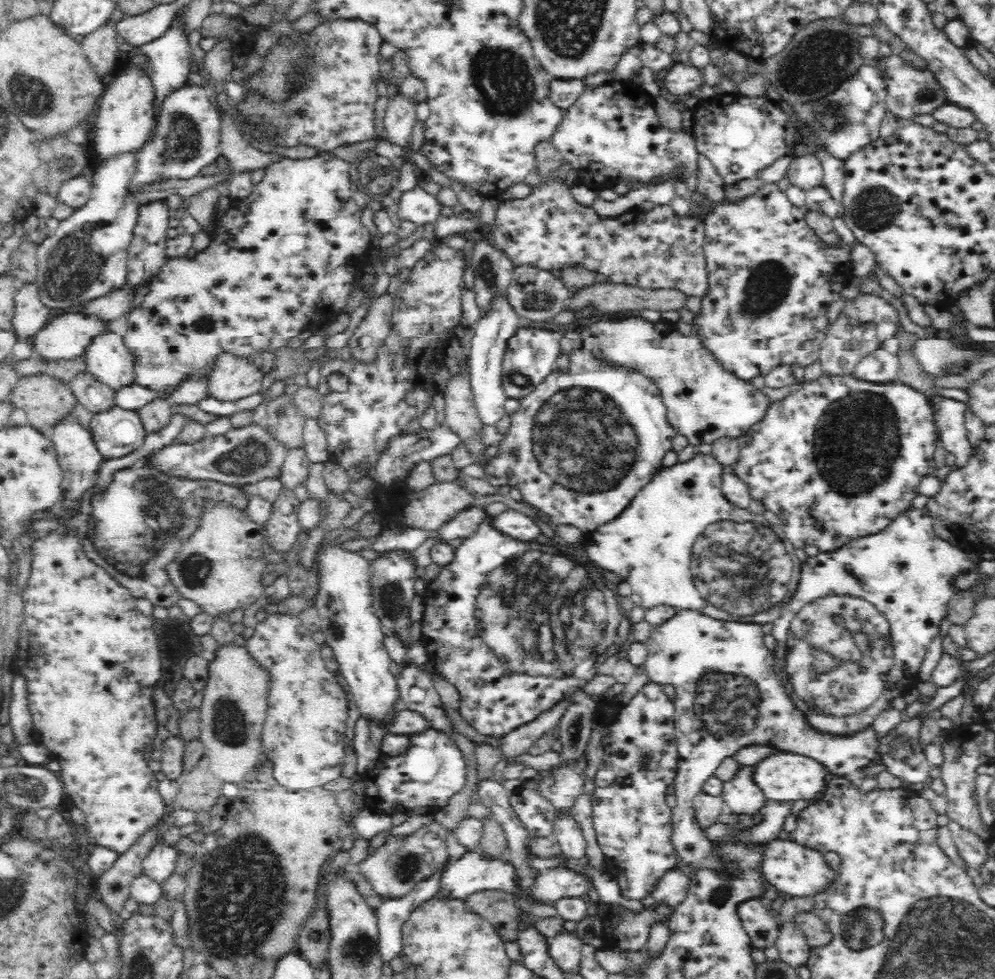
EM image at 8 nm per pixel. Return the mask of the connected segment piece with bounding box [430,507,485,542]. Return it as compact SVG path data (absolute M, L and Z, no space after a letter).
M468 507L430 534L438 536L443 542L454 540L454 538L468 538L476 532L476 528L480 524L480 520L484 518L484 514L484 509Z

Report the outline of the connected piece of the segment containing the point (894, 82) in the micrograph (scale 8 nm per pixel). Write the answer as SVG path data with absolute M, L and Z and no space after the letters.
M898 55L876 58L871 64L879 63L886 70L887 95L885 97L885 108L907 121L919 114L930 114L936 106L947 102L944 89L936 81L936 77L928 70L920 70L906 65Z

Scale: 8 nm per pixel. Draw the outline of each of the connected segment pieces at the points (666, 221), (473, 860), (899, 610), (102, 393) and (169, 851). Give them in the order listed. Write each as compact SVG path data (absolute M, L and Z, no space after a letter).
M558 181L538 183L525 198L506 200L498 204L495 215L495 229L489 233L492 243L504 251L515 266L532 265L549 271L582 265L588 270L603 274L610 283L638 286L649 289L676 289L688 296L706 298L709 282L707 262L703 249L705 223L696 217L680 217L670 205L656 205L651 211L640 209L636 218L620 220L614 217L602 218L592 207L578 203L572 197L570 188Z
M478 851L468 852L459 860L451 860L446 864L444 870L441 872L438 893L442 893L446 899L460 899L463 901L470 894L486 890L500 890L514 893L517 888L516 878L515 869L507 860L488 860L484 859Z
M925 508L902 510L882 532L854 538L838 550L820 552L818 556L808 558L804 562L798 590L782 606L780 620L776 620L772 628L772 636L776 639L776 650L773 652L776 658L774 672L780 678L782 682L780 685L784 686L794 706L806 714L808 724L814 726L816 730L824 730L832 734L856 732L862 728L862 724L870 726L883 710L889 709L891 698L887 696L878 698L864 712L850 718L828 718L824 714L812 712L806 706L806 702L794 694L788 674L784 670L786 638L788 638L788 626L792 618L800 612L804 604L812 602L818 596L850 594L872 602L890 622L891 644L894 648L893 663L884 687L885 693L888 690L896 690L902 694L901 685L908 686L908 690L916 688L919 682L918 668L928 652L930 642L939 634L942 618L947 616L952 597L958 592L958 589L951 584L958 574L970 572L976 566L965 551L952 545L948 540L938 537L932 528L934 528L934 521L928 516Z
M89 371L80 372L67 386L72 390L77 402L93 414L115 407L116 391L100 382Z
M163 841L158 842L143 861L143 874L160 884L175 873L176 862L179 857L176 848L164 844Z

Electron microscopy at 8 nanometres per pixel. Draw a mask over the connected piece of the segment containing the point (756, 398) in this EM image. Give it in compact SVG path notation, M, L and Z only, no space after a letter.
M625 318L620 322L599 321L581 330L582 346L597 360L612 362L618 366L636 368L638 372L646 374L660 386L664 394L664 405L667 407L668 422L678 430L678 434L686 436L689 444L698 447L700 444L712 444L722 437L738 438L745 435L752 424L762 421L766 410L770 408L768 396L756 390L750 382L736 378L734 374L726 372L722 364L710 354L698 338L681 335L678 330L670 328L665 320L649 322L644 318Z

